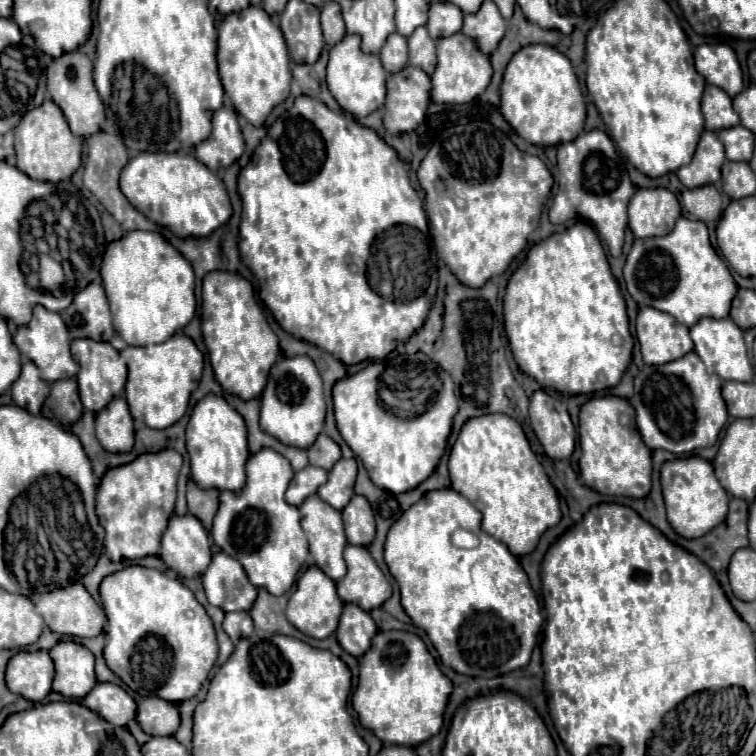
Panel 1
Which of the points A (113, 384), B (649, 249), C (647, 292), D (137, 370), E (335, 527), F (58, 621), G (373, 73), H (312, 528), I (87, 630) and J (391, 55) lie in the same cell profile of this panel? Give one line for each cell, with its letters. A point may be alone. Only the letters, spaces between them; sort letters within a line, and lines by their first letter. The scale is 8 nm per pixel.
A
B C
D
E H
F I
G
J

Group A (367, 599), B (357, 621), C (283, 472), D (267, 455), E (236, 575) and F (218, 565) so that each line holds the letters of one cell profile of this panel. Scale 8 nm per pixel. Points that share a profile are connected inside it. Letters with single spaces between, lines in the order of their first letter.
A
B
C D
E F

